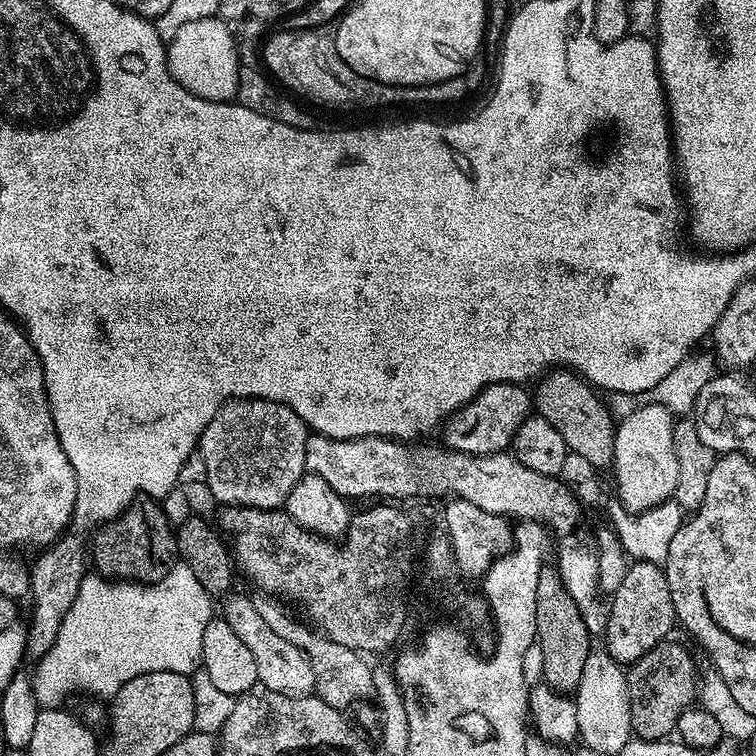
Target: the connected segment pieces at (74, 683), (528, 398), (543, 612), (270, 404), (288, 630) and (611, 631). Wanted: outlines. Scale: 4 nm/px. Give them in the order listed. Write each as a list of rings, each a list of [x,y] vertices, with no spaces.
[[[177,563],[153,584],[113,580],[99,574],[85,575],[70,610],[66,610],[66,618],[62,618],[54,646],[35,661],[36,673],[31,673],[30,679],[37,704],[41,709],[59,709],[71,692],[89,692],[92,698],[111,698],[130,678],[154,674],[154,670],[170,670],[183,676],[195,673],[201,667],[203,634],[214,617],[212,604],[213,597],[202,590],[202,582],[194,578],[190,566],[182,563]]]
[[[487,384],[471,402],[452,413],[442,425],[443,447],[471,456],[493,456],[508,452],[514,434],[534,412],[534,396],[527,387],[518,384]]]
[[[546,564],[538,576],[535,590],[535,632],[543,681],[559,692],[573,693],[580,682],[586,658],[592,651],[592,634],[585,626],[577,604],[566,592],[559,569],[550,564]]]
[[[264,399],[230,400],[221,405],[200,435],[198,454],[206,474],[206,484],[218,504],[227,507],[256,508],[264,511],[281,509],[290,490],[306,474],[306,442],[310,430],[294,410],[282,403]]]
[[[260,594],[255,597],[258,614],[262,614],[262,622],[274,630],[274,634],[279,634],[281,638],[289,642],[290,645],[302,649],[304,656],[310,662],[311,670],[314,672],[315,686],[314,694],[327,705],[334,706],[335,709],[345,711],[358,696],[367,696],[372,689],[371,665],[359,653],[352,648],[336,643],[323,633],[316,631],[303,619],[298,620],[290,615],[288,609],[279,604],[279,599],[268,594]]]
[[[638,560],[629,563],[616,593],[612,596],[612,605],[606,608],[606,623],[602,639],[606,651],[621,666],[629,666],[642,658],[648,651],[667,641],[672,624],[677,623],[674,602],[670,598],[670,586],[666,582],[663,567],[648,561]]]

